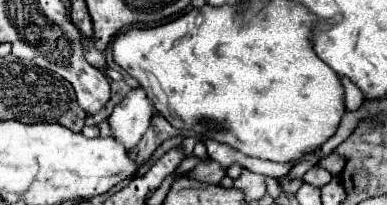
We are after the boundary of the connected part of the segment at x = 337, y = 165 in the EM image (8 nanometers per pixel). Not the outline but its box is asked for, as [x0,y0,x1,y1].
[319,154,345,176]

